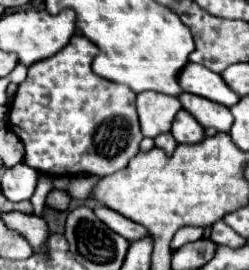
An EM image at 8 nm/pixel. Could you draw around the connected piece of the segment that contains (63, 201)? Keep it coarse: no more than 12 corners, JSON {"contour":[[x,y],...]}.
{"contour":[[51,190],[47,206],[59,212],[69,208],[69,196],[63,190]]}

